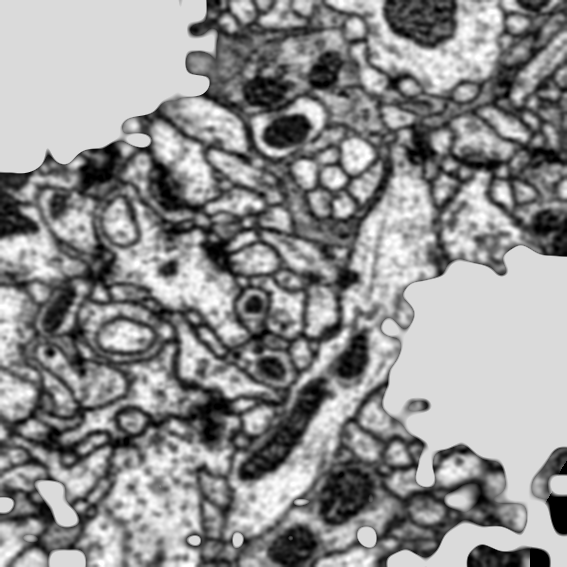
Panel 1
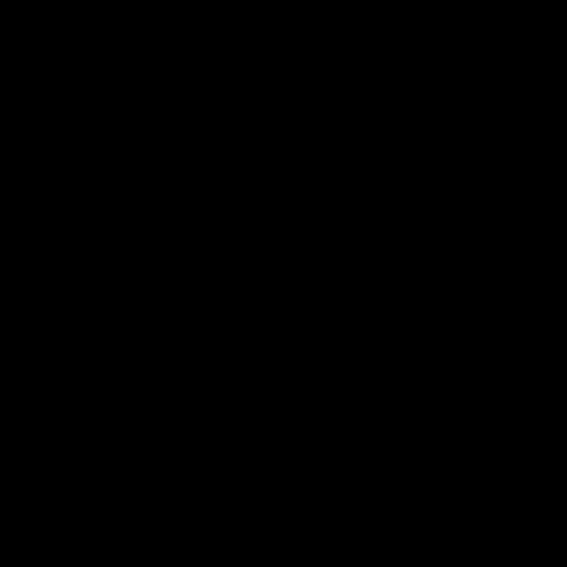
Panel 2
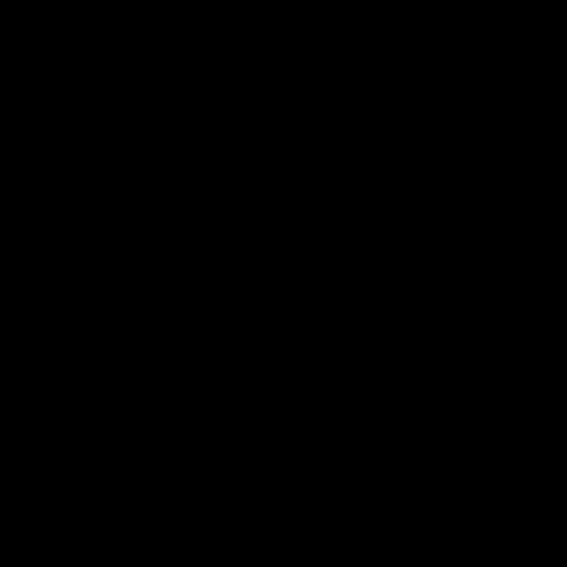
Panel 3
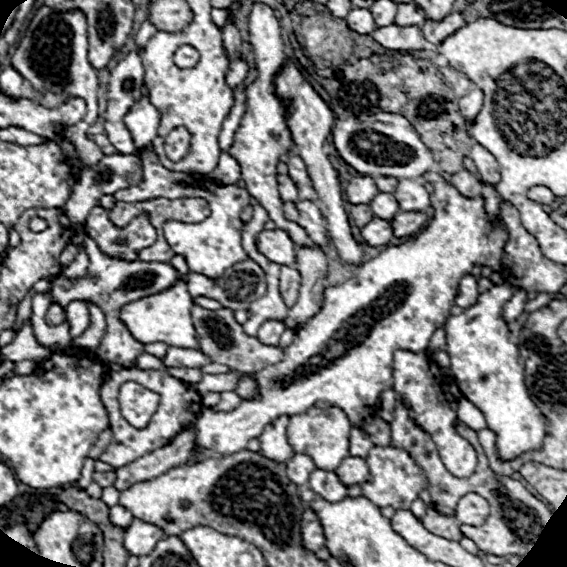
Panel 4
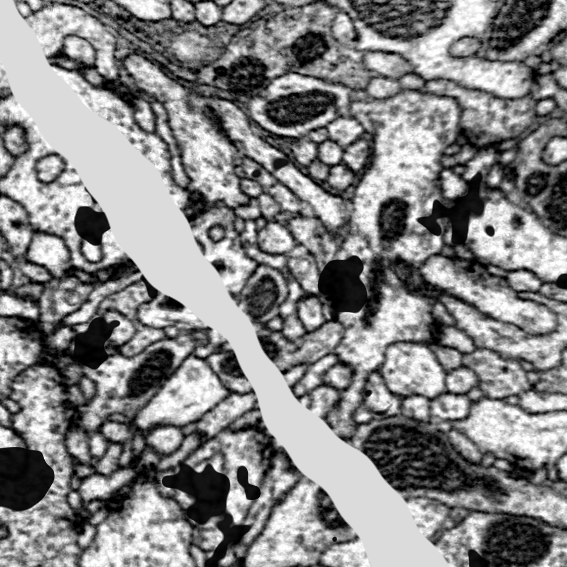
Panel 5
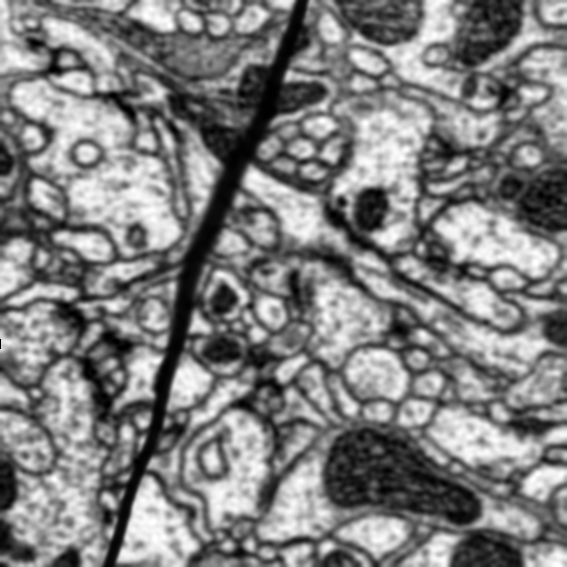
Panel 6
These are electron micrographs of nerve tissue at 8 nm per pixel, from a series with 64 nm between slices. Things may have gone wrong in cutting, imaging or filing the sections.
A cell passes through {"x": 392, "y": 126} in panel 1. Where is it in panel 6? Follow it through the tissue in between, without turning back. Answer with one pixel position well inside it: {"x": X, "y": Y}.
{"x": 359, "y": 84}

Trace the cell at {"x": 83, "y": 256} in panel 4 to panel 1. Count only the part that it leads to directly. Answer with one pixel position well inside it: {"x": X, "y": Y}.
{"x": 93, "y": 385}

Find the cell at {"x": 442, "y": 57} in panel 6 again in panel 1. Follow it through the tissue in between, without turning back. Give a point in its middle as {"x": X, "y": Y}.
{"x": 465, "y": 93}

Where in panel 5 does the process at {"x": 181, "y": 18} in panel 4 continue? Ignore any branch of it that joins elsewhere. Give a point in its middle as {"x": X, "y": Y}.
{"x": 14, "y": 139}

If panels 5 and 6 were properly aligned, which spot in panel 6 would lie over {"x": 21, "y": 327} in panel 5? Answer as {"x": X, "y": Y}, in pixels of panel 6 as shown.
{"x": 56, "y": 315}

